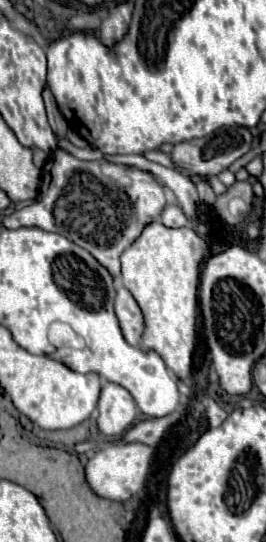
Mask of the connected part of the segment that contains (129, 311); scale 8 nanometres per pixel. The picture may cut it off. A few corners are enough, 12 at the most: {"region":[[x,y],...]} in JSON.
{"region":[[118,289],[114,311],[124,339],[136,347],[142,311],[128,289]]}

